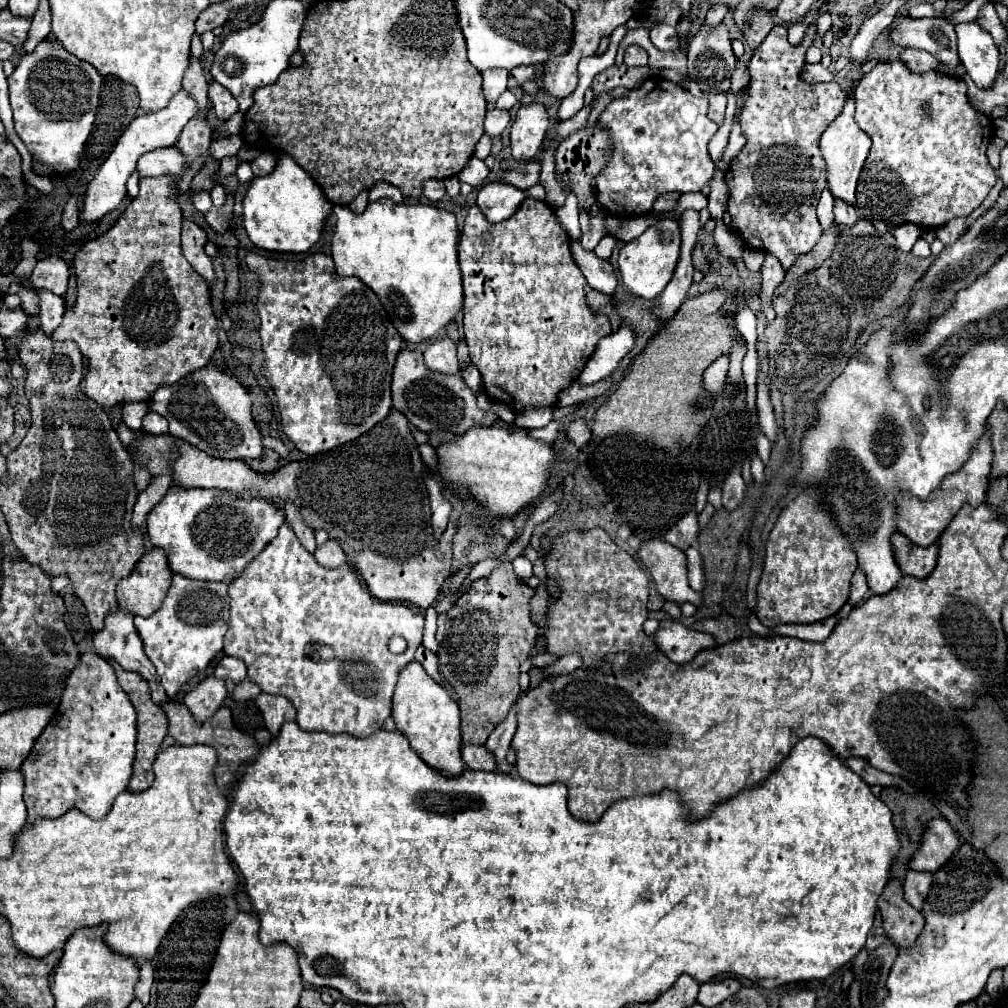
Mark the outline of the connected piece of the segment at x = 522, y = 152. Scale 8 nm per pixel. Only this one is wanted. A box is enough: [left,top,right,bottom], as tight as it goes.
[511,102,549,162]

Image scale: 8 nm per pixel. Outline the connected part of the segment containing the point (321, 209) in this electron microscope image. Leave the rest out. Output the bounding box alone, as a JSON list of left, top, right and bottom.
[243,154,333,254]

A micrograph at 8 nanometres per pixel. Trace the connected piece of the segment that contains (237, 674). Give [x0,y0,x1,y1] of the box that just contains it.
[215,656,247,682]

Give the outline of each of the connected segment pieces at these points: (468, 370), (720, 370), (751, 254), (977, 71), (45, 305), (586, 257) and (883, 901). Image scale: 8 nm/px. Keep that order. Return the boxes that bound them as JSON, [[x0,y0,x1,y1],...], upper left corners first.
[[461,364,483,394],[703,356,729,398],[743,248,765,272],[955,22,1001,88],[39,290,65,336],[571,240,617,294],[877,876,925,948]]

